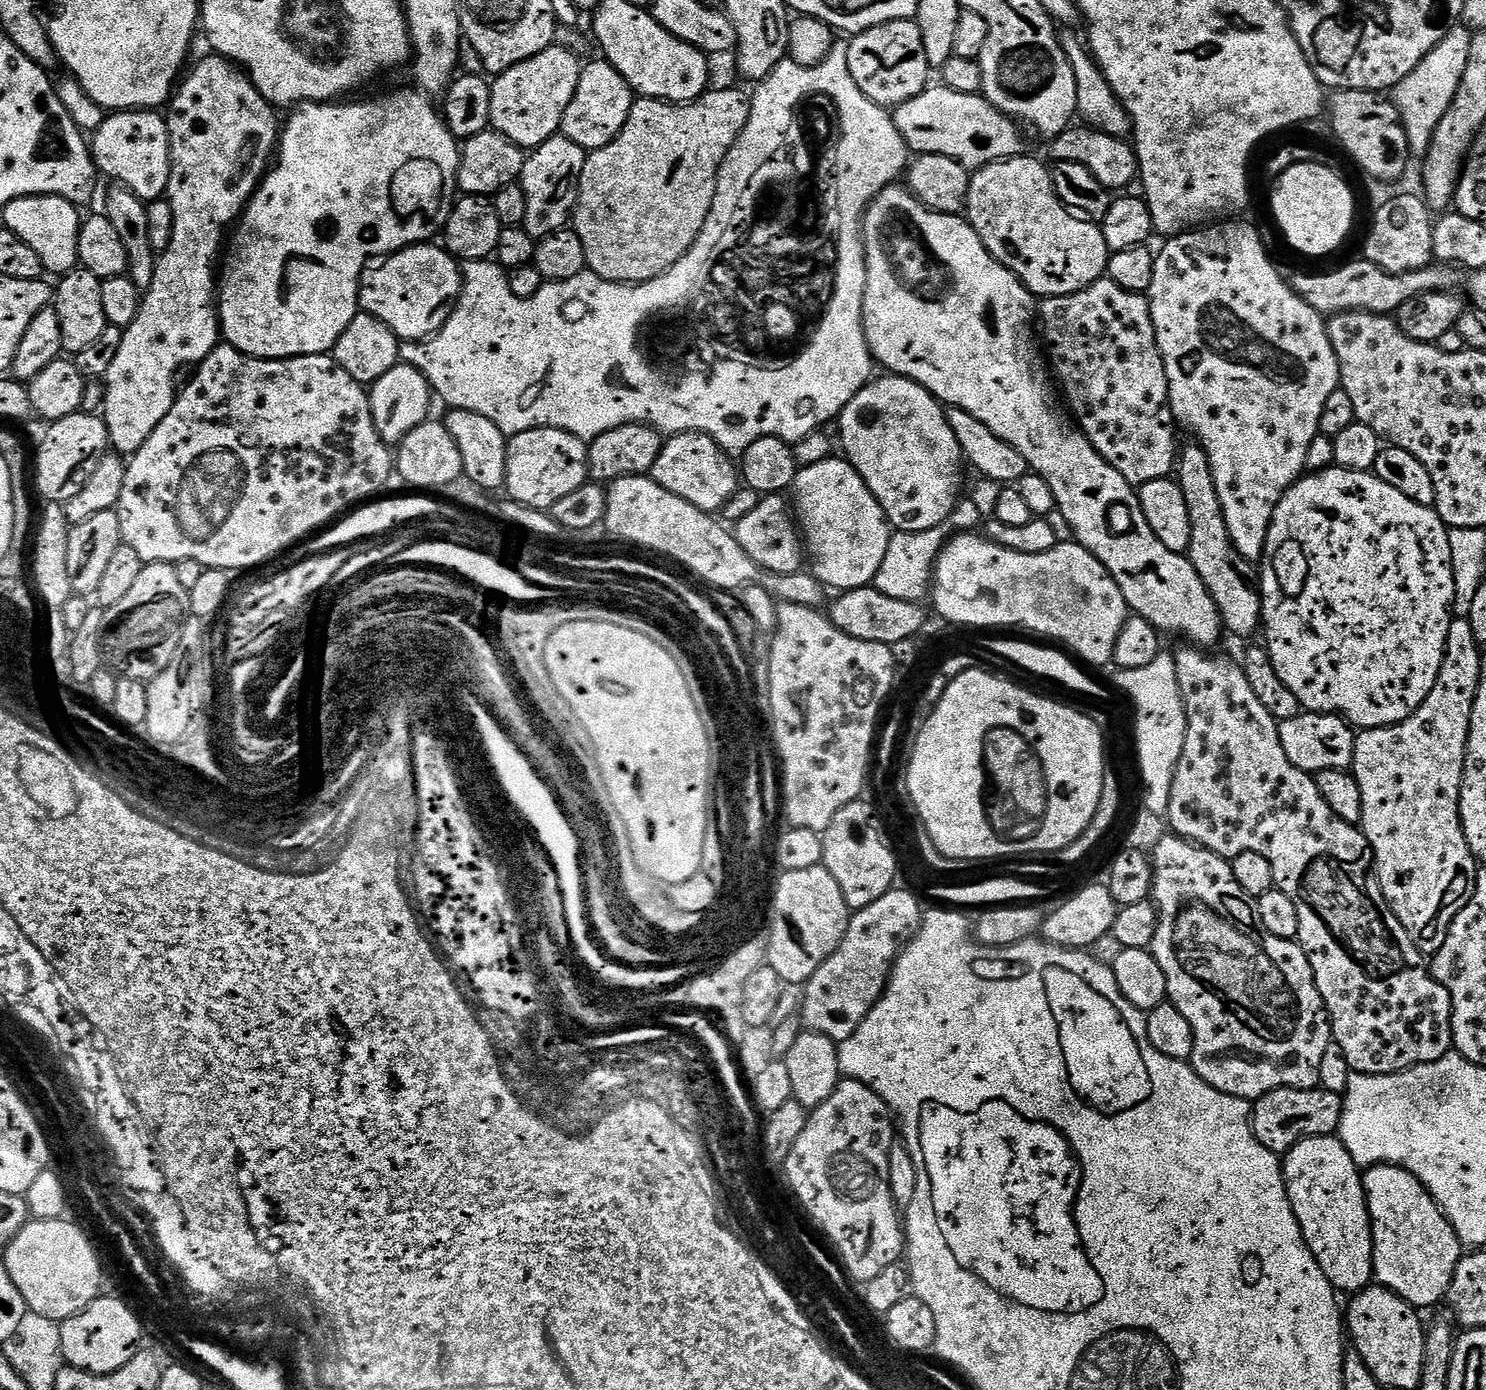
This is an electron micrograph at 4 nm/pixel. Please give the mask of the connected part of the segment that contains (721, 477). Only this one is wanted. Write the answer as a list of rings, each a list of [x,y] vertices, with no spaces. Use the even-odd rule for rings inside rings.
[[[678,432],[665,439],[658,458],[654,458],[650,475],[662,490],[686,498],[686,502],[698,506],[698,510],[716,514],[730,502],[738,489],[738,468],[732,465],[732,460],[733,457],[723,452],[718,442],[704,432]]]

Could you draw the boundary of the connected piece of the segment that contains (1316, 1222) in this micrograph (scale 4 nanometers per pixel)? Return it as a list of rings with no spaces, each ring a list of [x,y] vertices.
[[[1333,1134],[1299,1140],[1283,1157],[1282,1167],[1290,1206],[1312,1257],[1337,1293],[1355,1294],[1374,1280],[1372,1223],[1361,1169],[1354,1162],[1351,1148],[1338,1137]]]

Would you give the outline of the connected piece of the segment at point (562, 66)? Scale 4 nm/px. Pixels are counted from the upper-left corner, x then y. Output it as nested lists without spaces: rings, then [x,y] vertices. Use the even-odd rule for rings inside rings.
[[[555,44],[542,54],[499,73],[491,83],[491,127],[525,150],[537,148],[560,132],[566,107],[574,98],[582,62],[573,49]]]

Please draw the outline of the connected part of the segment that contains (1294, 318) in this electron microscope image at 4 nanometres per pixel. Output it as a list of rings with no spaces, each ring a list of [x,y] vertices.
[[[1232,218],[1227,222],[1212,222],[1193,231],[1183,232],[1181,236],[1165,239],[1164,249],[1155,253],[1154,282],[1146,295],[1154,322],[1158,350],[1166,366],[1172,417],[1183,431],[1185,428],[1192,435],[1189,437],[1195,438],[1200,447],[1206,450],[1210,458],[1210,470],[1214,474],[1214,486],[1218,490],[1218,502],[1222,502],[1226,530],[1230,530],[1230,538],[1238,554],[1242,554],[1242,558],[1246,561],[1256,562],[1264,555],[1266,534],[1270,530],[1276,504],[1305,471],[1306,450],[1319,433],[1322,409],[1326,406],[1330,394],[1334,394],[1334,390],[1340,387],[1340,367],[1334,354],[1334,346],[1330,346],[1325,317],[1318,310],[1314,310],[1314,306],[1307,304],[1292,289],[1287,279],[1283,280],[1280,277],[1279,270],[1272,265],[1272,260],[1264,249],[1264,240],[1260,237],[1259,230],[1252,224],[1239,224],[1238,221],[1239,219]]]

